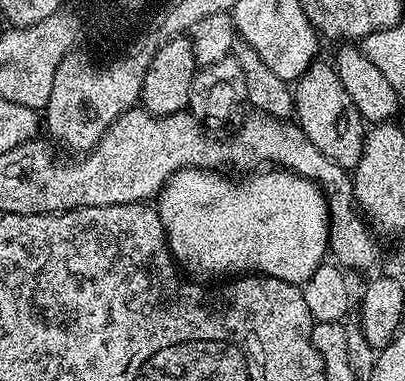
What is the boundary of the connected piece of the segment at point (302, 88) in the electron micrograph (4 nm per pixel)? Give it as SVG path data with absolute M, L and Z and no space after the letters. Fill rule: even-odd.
M313 63L306 72L295 82L293 88L293 106L296 123L339 166L347 170L357 167L359 158L363 154L367 121L359 114L355 102L351 102L351 94L343 90L343 82L339 82L339 74L332 63Z

